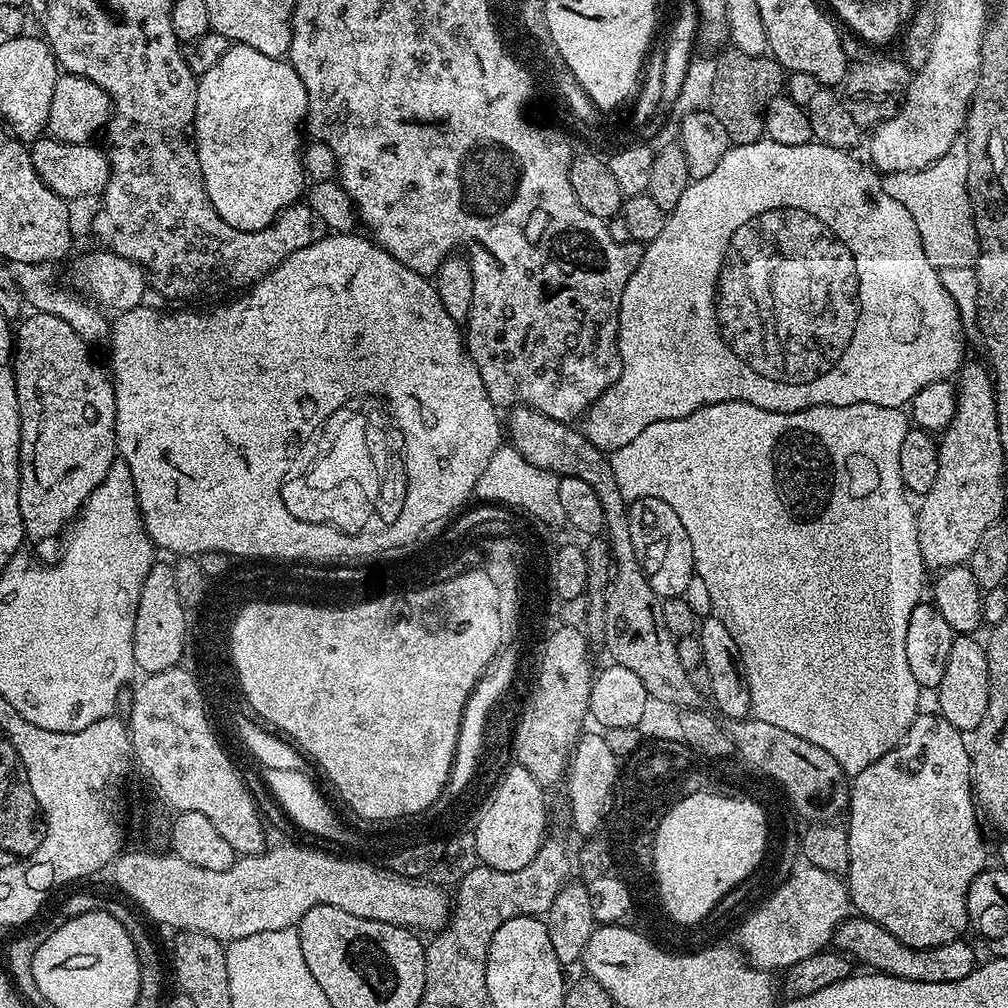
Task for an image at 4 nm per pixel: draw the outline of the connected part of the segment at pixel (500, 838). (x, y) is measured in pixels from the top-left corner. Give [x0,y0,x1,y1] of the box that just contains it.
[480,774,548,870]

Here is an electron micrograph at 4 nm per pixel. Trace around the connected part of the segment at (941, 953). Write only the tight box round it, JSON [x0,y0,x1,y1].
[834,918,978,982]

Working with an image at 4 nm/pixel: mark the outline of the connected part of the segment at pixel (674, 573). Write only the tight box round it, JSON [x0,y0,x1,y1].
[628,498,696,598]

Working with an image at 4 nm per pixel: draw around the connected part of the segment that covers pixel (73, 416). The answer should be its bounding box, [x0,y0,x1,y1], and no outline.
[14,311,118,541]

